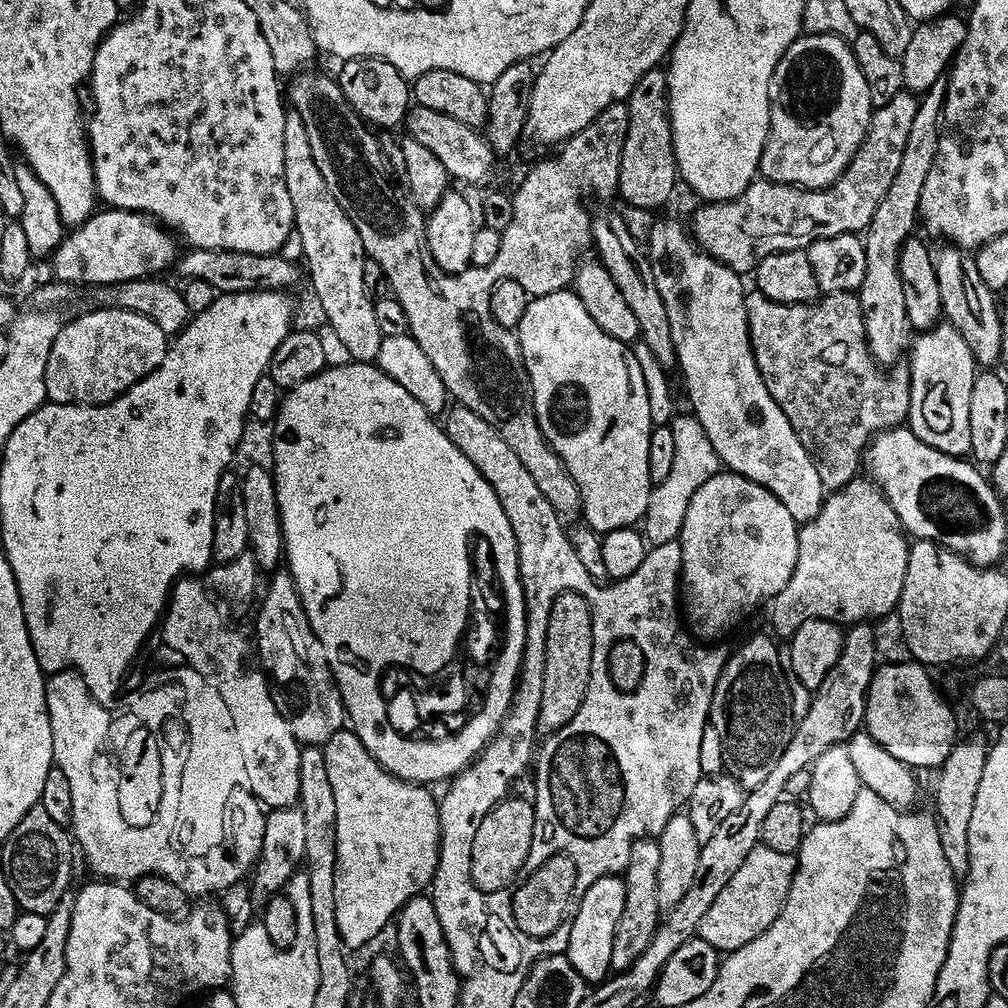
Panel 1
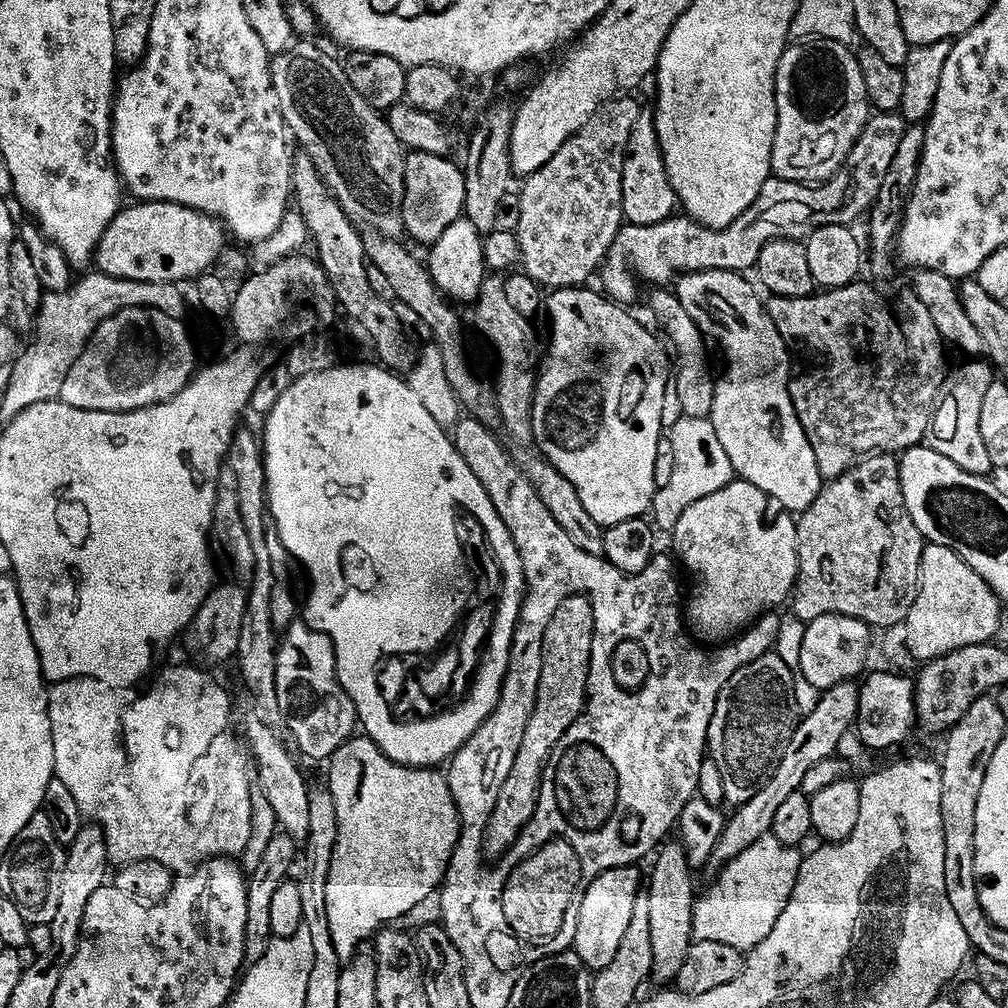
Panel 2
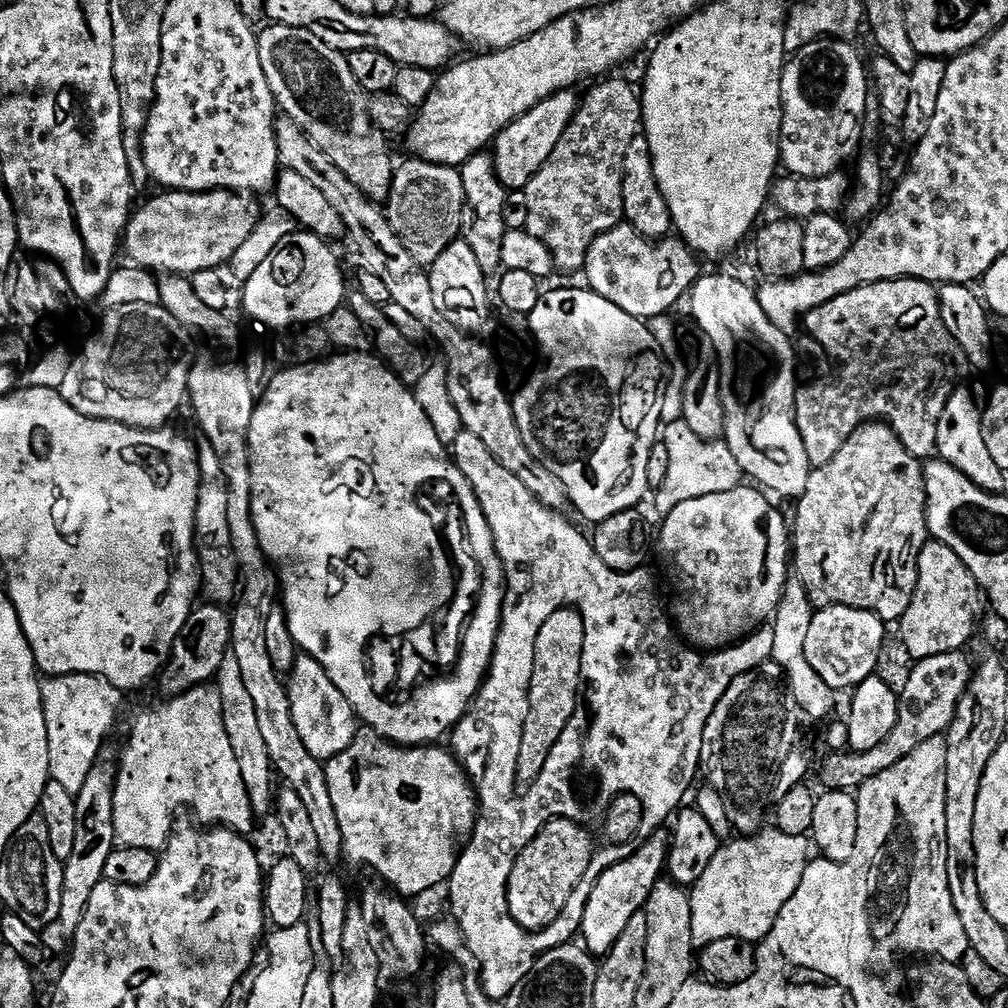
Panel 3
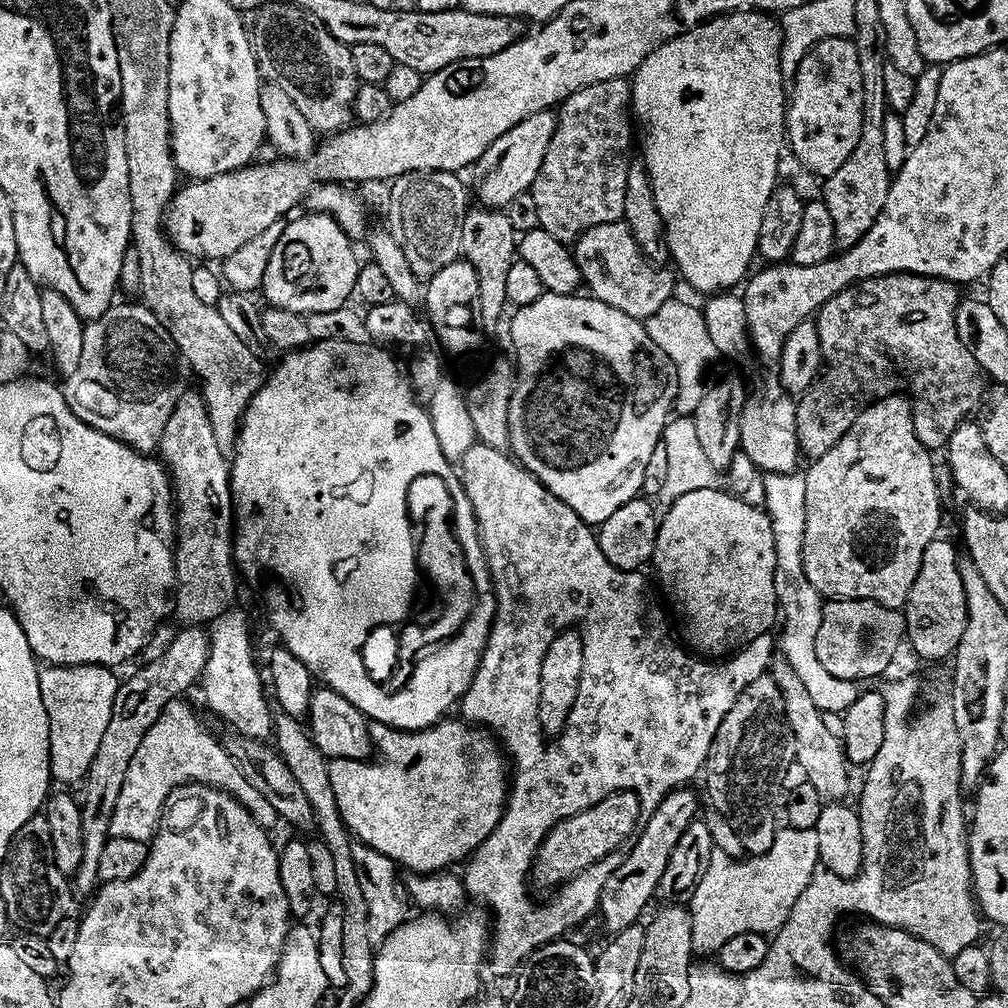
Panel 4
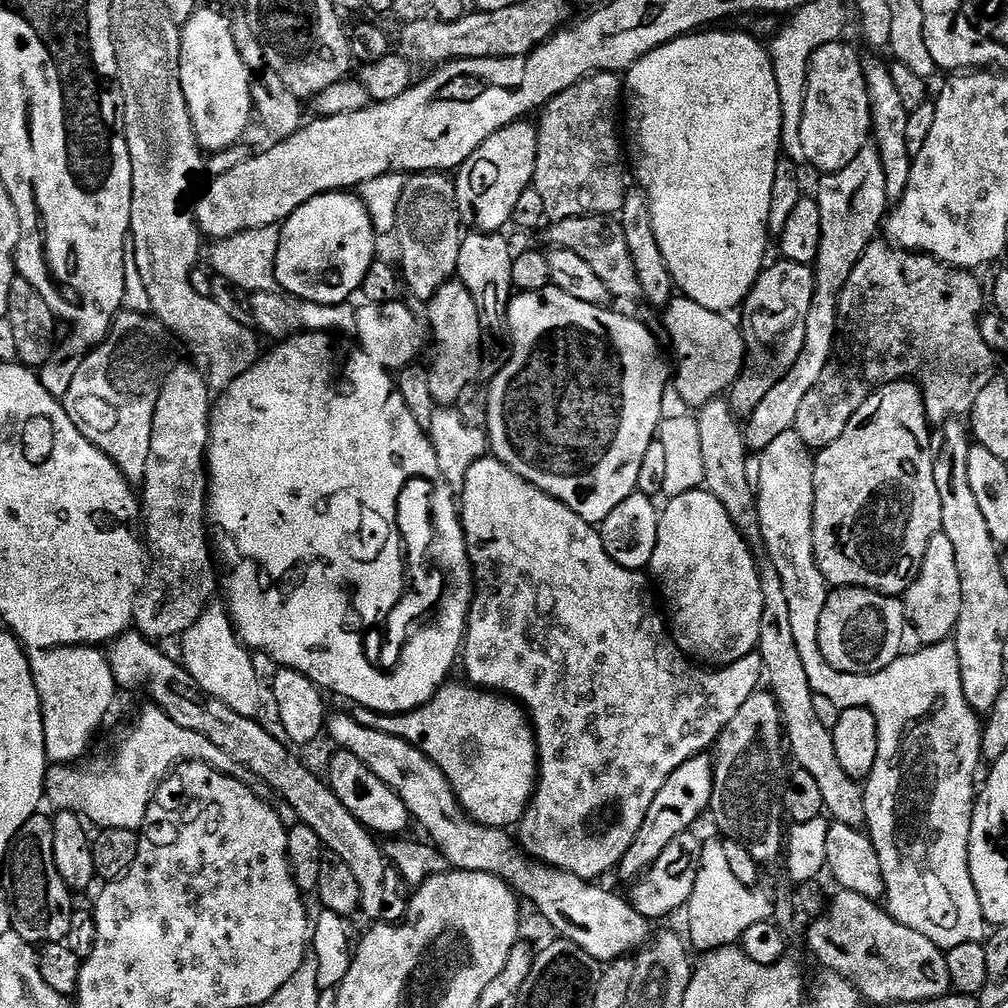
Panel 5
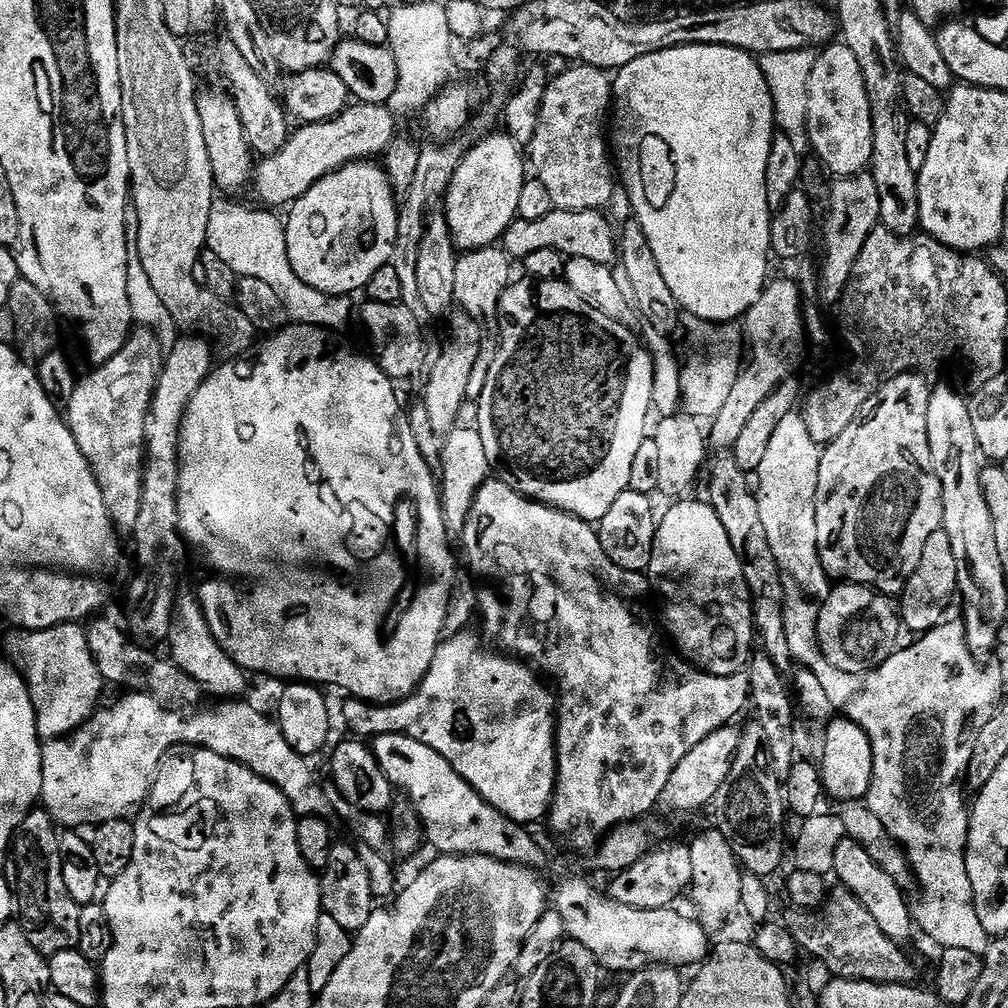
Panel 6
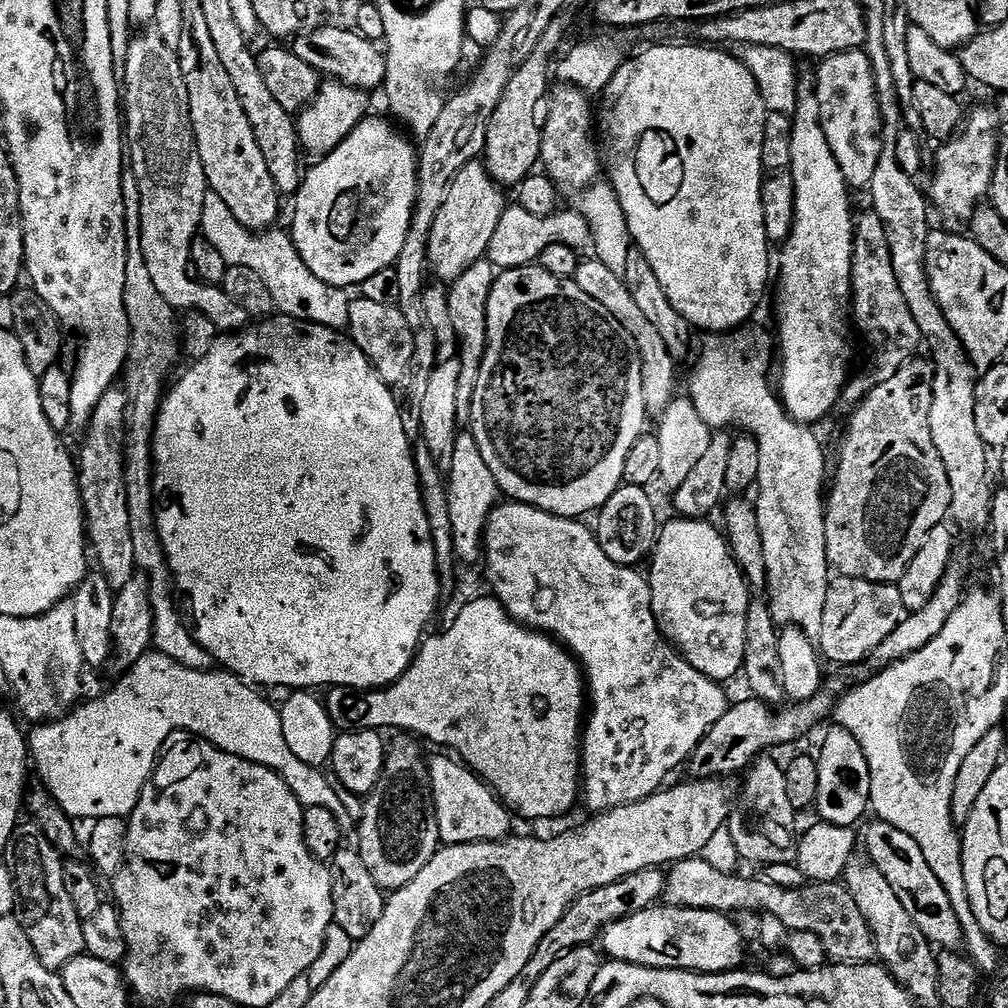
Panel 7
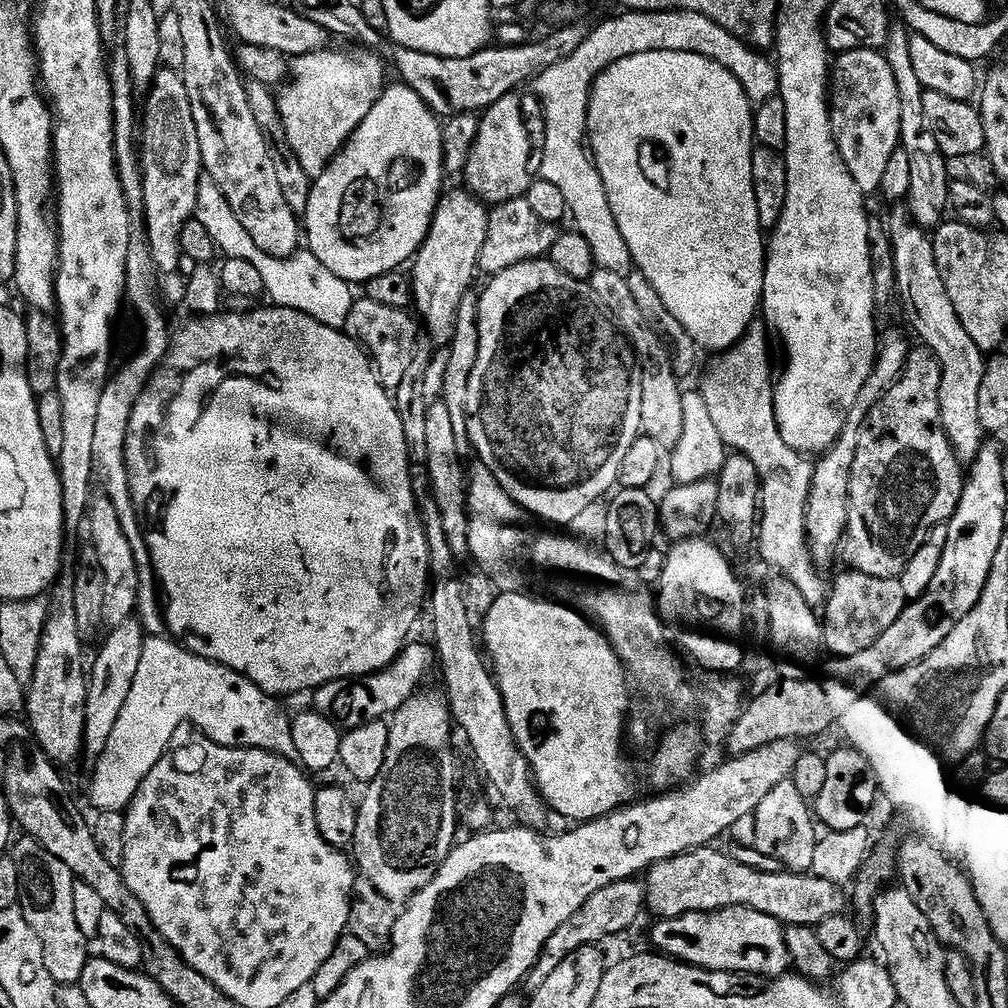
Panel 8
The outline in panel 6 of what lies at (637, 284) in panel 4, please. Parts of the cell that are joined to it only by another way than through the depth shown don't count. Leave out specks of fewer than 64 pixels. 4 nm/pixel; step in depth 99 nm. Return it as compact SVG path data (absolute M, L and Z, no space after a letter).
M582 210L581 212L550 211L544 218L526 221L513 220L504 231L502 247L509 257L523 258L534 254L534 250L553 248L564 253L565 257L581 256L593 262L611 265L618 256L618 232L608 225L603 211Z

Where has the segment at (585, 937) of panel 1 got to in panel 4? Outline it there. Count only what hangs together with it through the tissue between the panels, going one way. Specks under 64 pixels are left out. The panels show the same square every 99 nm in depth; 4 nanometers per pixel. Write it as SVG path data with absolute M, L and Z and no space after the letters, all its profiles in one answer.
M687 787L678 788L665 798L665 800L651 812L651 814L643 821L642 827L639 829L638 835L635 837L634 843L627 849L627 854L621 859L620 865L610 874L609 880L606 882L605 888L601 892L601 900L599 904L599 915L604 915L604 924L609 928L609 933L615 934L626 930L632 924L637 923L644 912L644 907L651 902L660 891L660 883L662 882L662 874L666 872L666 866L670 862L670 854L674 854L674 846L678 846L678 842L682 838L682 834L686 834L686 830L697 819L696 816L696 796Z

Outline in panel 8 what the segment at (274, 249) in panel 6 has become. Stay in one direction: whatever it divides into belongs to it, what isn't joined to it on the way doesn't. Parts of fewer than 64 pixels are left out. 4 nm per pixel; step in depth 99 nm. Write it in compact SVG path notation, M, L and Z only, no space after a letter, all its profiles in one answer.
M207 174L200 177L194 219L202 222L202 226L206 226L206 234L210 238L214 238L217 249L227 259L242 258L242 262L250 262L250 266L257 268L264 283L267 299L272 299L269 301L273 305L298 310L318 322L322 322L322 326L343 329L347 325L354 303L353 285L338 278L338 274L330 274L330 270L326 270L326 266L322 266L322 262L318 262L318 258L313 252L297 250L293 256L288 256L283 260L258 250L258 246L254 246L254 238L250 238L250 234L246 234L246 226L242 226L242 222L238 222L230 202L226 202L226 198L220 193L218 186Z

